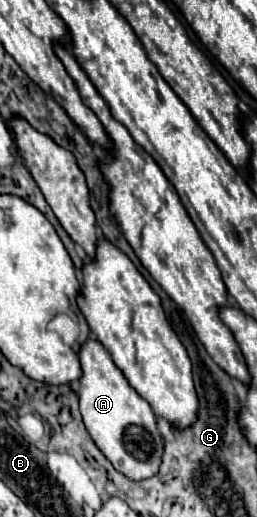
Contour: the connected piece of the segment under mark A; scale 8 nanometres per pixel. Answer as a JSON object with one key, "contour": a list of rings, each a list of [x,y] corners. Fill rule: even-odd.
{"contour":[[[89,338],[85,344],[81,344],[79,362],[83,372],[77,392],[79,410],[93,442],[105,454],[105,458],[127,478],[143,480],[155,476],[161,464],[163,440],[149,402],[133,390],[133,386],[115,366],[111,354],[99,344],[99,340]]]}

